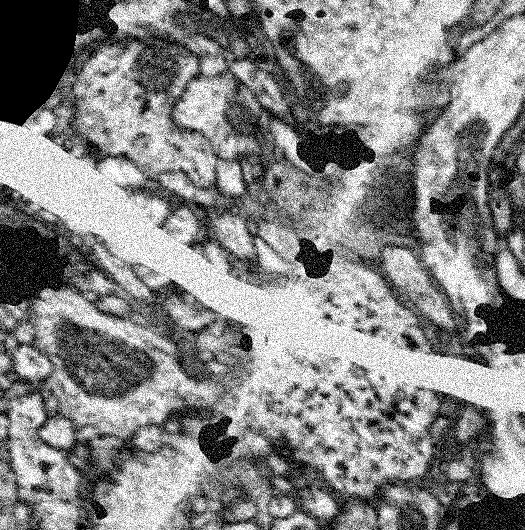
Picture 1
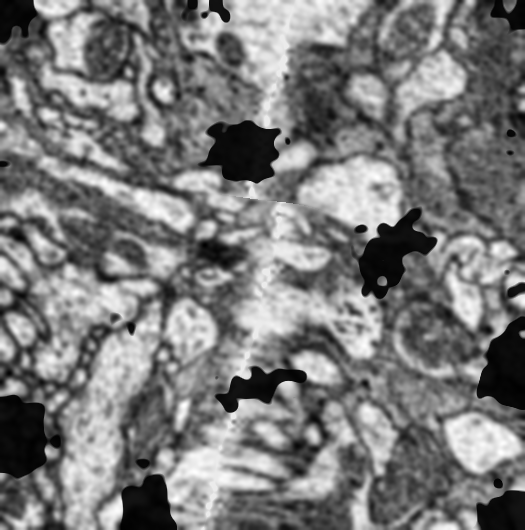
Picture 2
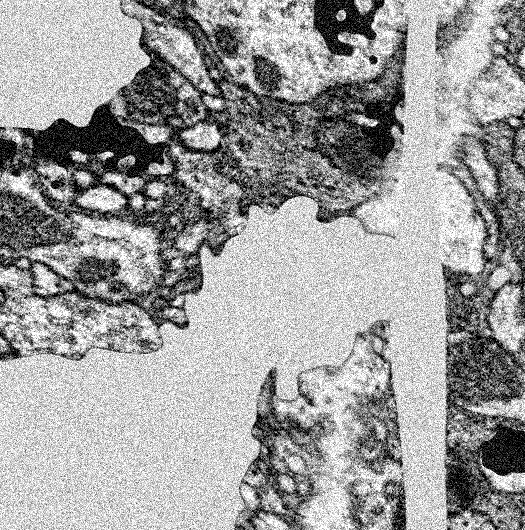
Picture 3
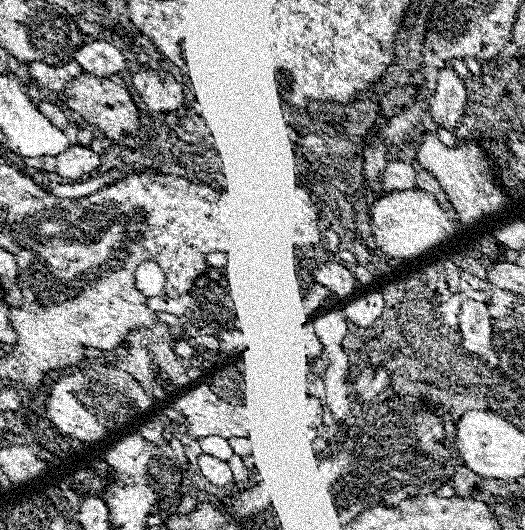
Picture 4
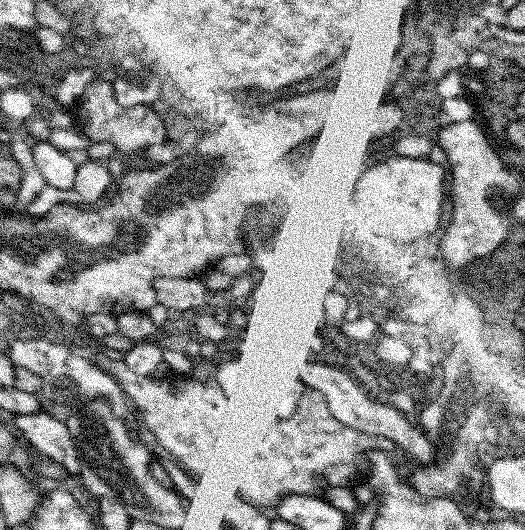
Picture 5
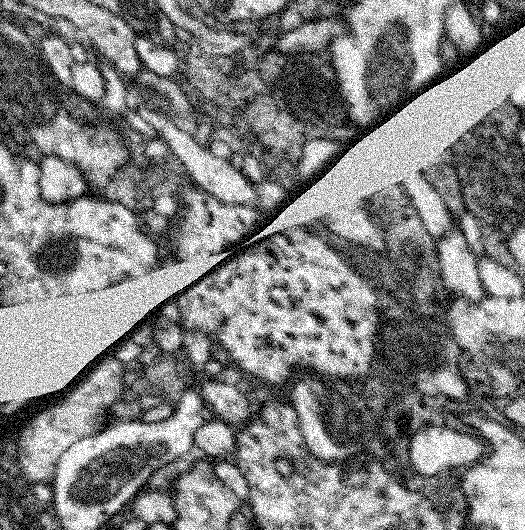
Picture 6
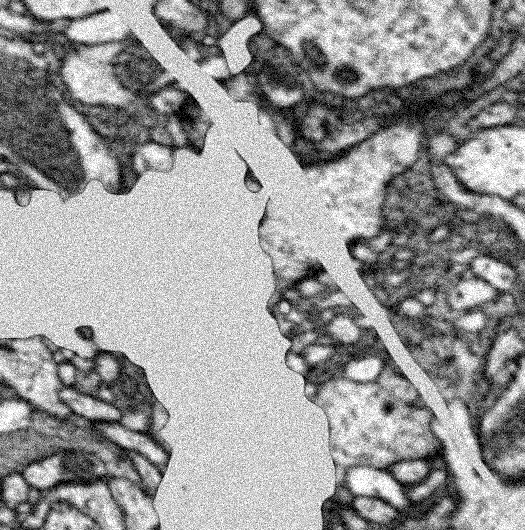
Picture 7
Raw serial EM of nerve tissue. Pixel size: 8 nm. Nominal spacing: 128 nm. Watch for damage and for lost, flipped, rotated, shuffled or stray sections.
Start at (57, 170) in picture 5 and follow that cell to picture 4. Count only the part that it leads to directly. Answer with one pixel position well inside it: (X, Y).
(5, 103)

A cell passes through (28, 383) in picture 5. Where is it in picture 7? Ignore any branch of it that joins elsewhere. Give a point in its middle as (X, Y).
(134, 421)

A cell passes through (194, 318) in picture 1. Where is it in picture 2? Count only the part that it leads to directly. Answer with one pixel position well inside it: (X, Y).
(203, 184)

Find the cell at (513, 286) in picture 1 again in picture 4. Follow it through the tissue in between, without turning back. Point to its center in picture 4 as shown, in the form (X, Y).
(474, 322)

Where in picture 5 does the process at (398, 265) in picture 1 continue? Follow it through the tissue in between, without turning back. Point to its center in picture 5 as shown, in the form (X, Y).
(403, 197)

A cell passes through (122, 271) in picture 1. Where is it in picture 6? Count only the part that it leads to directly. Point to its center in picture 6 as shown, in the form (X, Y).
(59, 54)

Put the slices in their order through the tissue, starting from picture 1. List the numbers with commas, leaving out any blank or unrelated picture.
1, 6, 3, 2, 4, 7, 5

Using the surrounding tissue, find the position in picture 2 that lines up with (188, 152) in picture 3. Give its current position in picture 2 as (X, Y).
(143, 111)

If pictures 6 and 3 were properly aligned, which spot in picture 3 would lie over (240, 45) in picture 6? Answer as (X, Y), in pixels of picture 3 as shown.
(279, 110)

